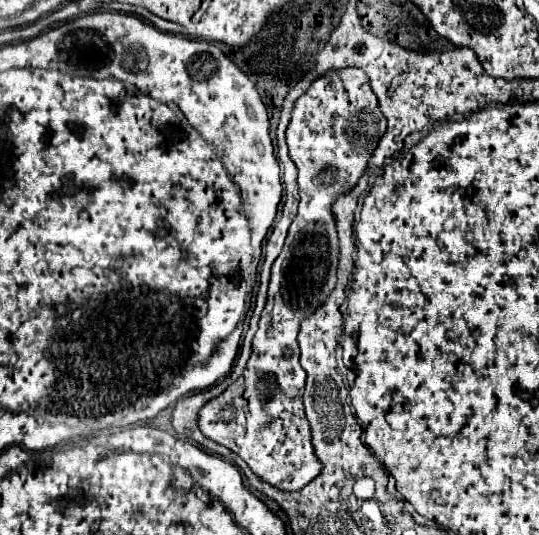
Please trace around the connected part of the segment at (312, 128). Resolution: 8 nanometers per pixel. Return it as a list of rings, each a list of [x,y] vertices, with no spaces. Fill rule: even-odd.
[[[339,68],[339,70],[325,72],[309,86],[309,90],[303,96],[297,98],[291,110],[291,120],[285,136],[287,136],[289,156],[299,170],[299,180],[297,180],[299,196],[301,196],[299,212],[289,228],[285,246],[271,268],[267,304],[261,312],[259,330],[253,336],[253,352],[245,366],[243,376],[235,380],[223,394],[209,400],[199,410],[197,424],[207,438],[237,452],[263,482],[285,492],[297,492],[321,472],[321,462],[315,456],[311,444],[311,428],[303,410],[305,370],[299,364],[297,332],[301,320],[313,314],[317,306],[321,306],[321,302],[329,296],[329,292],[337,282],[339,240],[337,240],[335,220],[331,214],[331,202],[339,194],[349,192],[363,176],[367,168],[367,160],[377,148],[381,136],[385,134],[385,128],[387,128],[387,120],[381,114],[377,96],[369,86],[369,76],[359,68]]]

